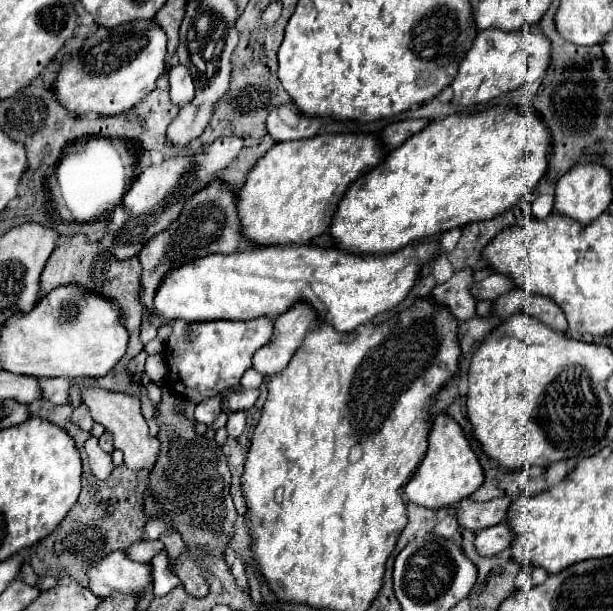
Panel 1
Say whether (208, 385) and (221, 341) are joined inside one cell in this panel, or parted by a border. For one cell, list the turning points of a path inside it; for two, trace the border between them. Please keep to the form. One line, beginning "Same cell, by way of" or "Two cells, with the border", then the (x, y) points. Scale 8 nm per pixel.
Same cell, by way of (212, 363)

